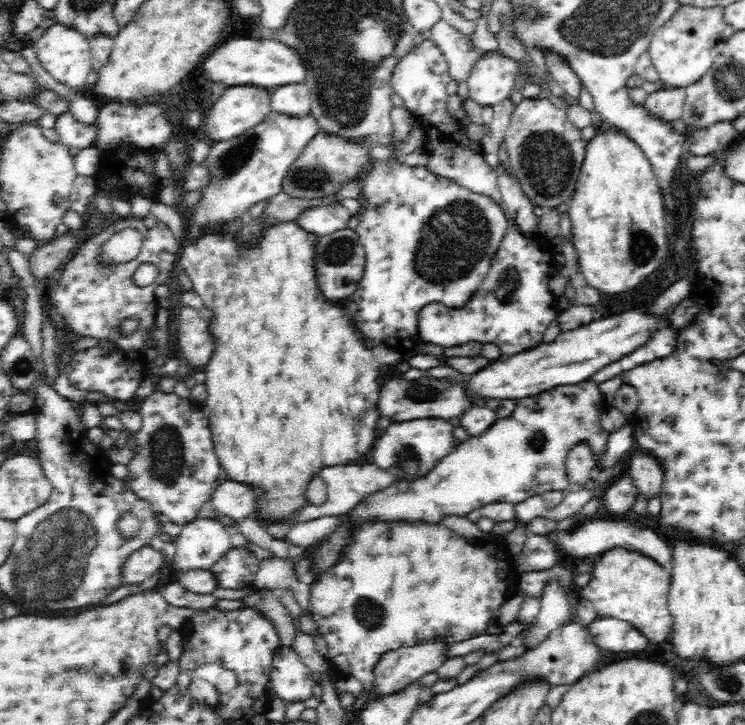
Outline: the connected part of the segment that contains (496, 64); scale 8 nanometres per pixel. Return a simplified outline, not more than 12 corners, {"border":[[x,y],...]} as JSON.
{"border":[[483,52],[466,78],[468,98],[500,104],[514,92],[518,62]]}

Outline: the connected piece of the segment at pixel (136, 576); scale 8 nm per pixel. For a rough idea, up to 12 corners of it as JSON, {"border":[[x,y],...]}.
{"border":[[150,545],[132,552],[120,568],[120,586],[138,586],[167,565]]}

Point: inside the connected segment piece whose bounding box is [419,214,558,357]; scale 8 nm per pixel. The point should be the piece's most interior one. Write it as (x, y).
(513, 307)

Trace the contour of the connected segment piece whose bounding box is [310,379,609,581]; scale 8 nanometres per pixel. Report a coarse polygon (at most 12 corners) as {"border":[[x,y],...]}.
{"border":[[599,383],[518,399],[424,477],[368,494],[312,544],[314,581],[368,523],[442,524],[571,490],[602,454]]}

